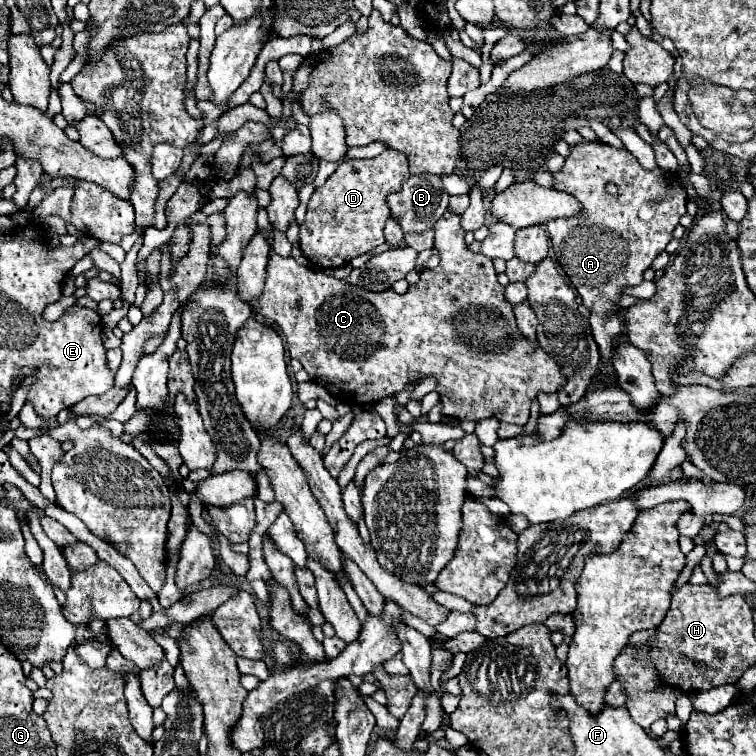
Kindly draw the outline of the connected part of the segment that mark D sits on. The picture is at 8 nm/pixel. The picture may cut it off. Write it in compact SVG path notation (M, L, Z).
M386 149L374 159L342 161L328 181L310 197L304 223L300 225L300 249L304 257L322 269L336 269L382 245L386 241L384 223L390 215L386 195L399 191L408 177L408 159L394 149Z

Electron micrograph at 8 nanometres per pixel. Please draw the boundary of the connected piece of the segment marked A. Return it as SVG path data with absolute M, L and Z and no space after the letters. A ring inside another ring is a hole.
M582 141L578 145L570 147L570 155L564 161L562 171L552 173L554 177L554 189L564 191L572 197L576 197L582 205L580 215L574 219L550 219L546 223L546 233L550 237L554 255L558 263L562 265L564 273L568 275L570 283L582 297L582 303L590 309L590 325L592 325L592 335L600 347L600 355L604 363L610 367L612 365L612 353L616 349L616 343L620 343L622 337L622 313L612 313L614 303L622 297L622 289L630 285L640 285L644 281L644 271L652 265L652 261L664 251L664 247L672 239L672 231L678 225L680 217L686 213L686 189L680 177L672 171L656 169L648 171L640 167L638 159L624 151L616 149L612 145L606 145L602 141ZM606 183L614 183L618 187L618 195L610 195L606 191Z

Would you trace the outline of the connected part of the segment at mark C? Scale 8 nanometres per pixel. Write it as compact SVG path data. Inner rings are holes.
M446 211L446 215L436 223L436 237L434 239L436 239L434 247L440 253L440 265L436 269L424 269L420 273L420 281L416 285L410 285L404 295L398 295L392 289L382 291L382 293L364 291L362 287L356 287L356 285L350 285L346 281L334 279L330 275L324 275L322 271L312 271L312 269L296 263L292 257L280 257L276 251L272 251L270 259L268 259L264 291L262 291L260 299L256 299L256 303L250 303L252 311L262 315L262 317L272 317L280 325L282 333L286 335L286 341L288 341L290 357L298 359L302 363L302 367L308 371L308 375L312 377L312 381L322 385L328 393L332 393L342 403L374 405L384 397L390 397L390 395L396 395L396 393L404 391L408 387L408 383L412 383L416 379L434 377L436 383L438 383L434 391L440 395L438 403L442 405L440 415L446 415L446 417L456 419L456 421L468 419L468 421L474 421L474 423L478 423L482 419L498 419L498 421L506 421L506 423L514 423L514 425L524 427L528 423L528 417L530 417L530 401L540 391L546 391L546 393L554 391L556 393L564 385L564 375L556 367L556 361L538 343L528 343L528 339L524 339L524 333L516 325L512 305L504 297L504 287L496 279L496 271L492 267L492 261L488 257L484 257L484 255L472 253L468 249L468 245L464 243L464 229L460 227L460 215L454 215L452 211Z

